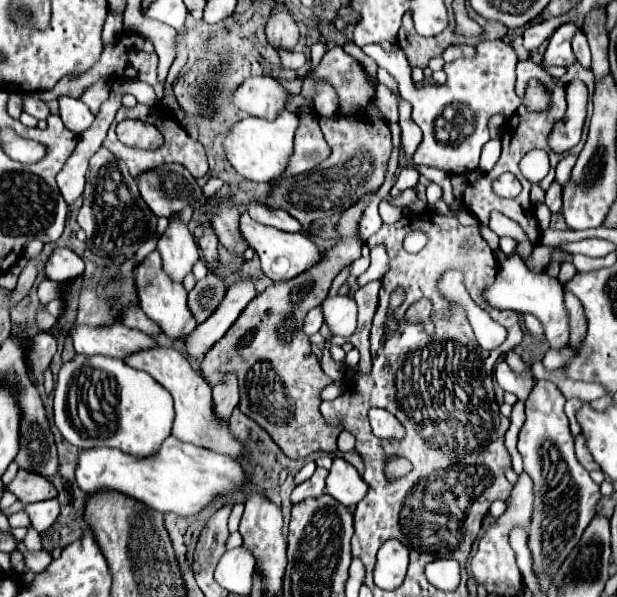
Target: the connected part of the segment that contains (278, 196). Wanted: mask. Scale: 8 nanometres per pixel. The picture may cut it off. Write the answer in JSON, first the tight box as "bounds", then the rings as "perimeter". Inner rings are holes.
{"bounds":[265,47,393,225],"perimeter":[[[341,47],[329,49],[319,67],[305,78],[300,94],[313,99],[316,81],[327,81],[339,95],[339,111],[331,119],[321,117],[321,131],[331,145],[331,157],[307,173],[281,181],[271,189],[265,201],[271,207],[289,211],[297,221],[301,221],[301,225],[337,217],[365,193],[379,189],[383,185],[387,161],[393,149],[387,121],[379,115],[373,103],[375,87],[351,55],[347,55]]]}

